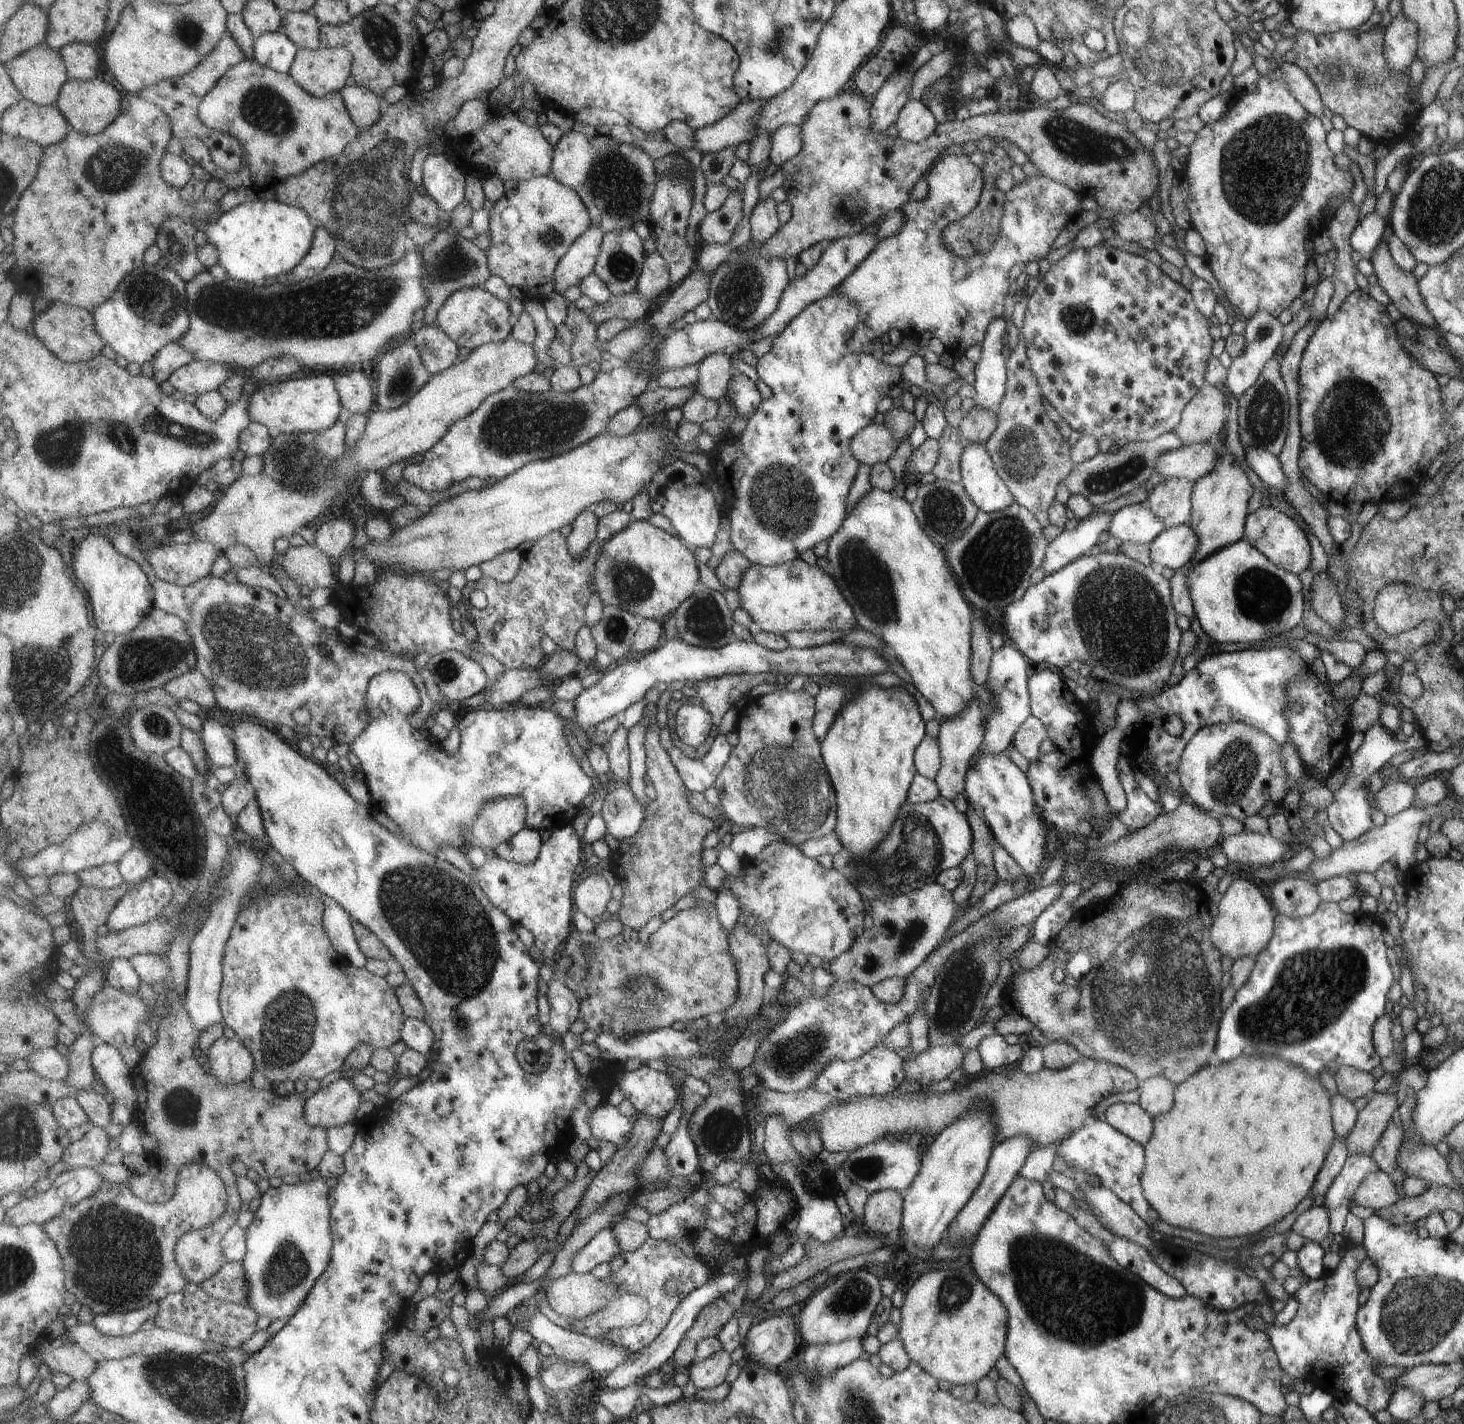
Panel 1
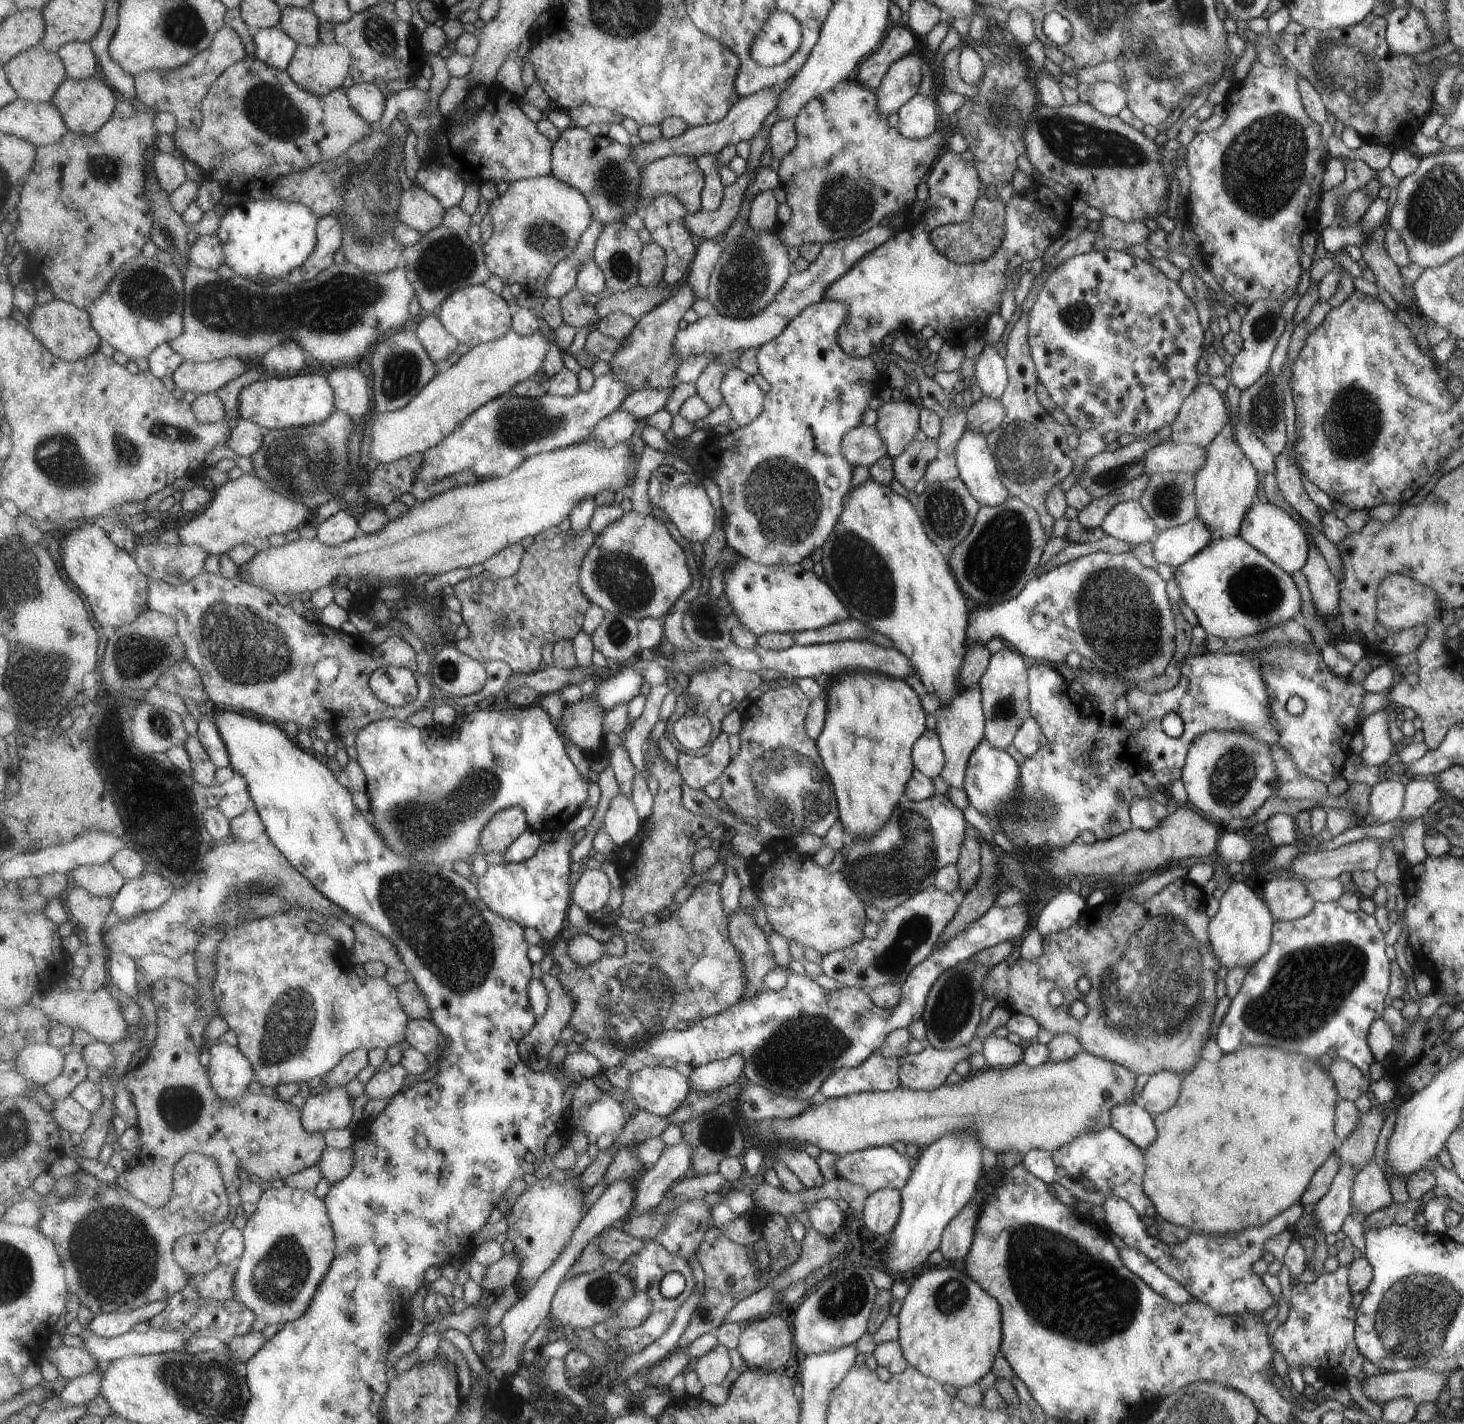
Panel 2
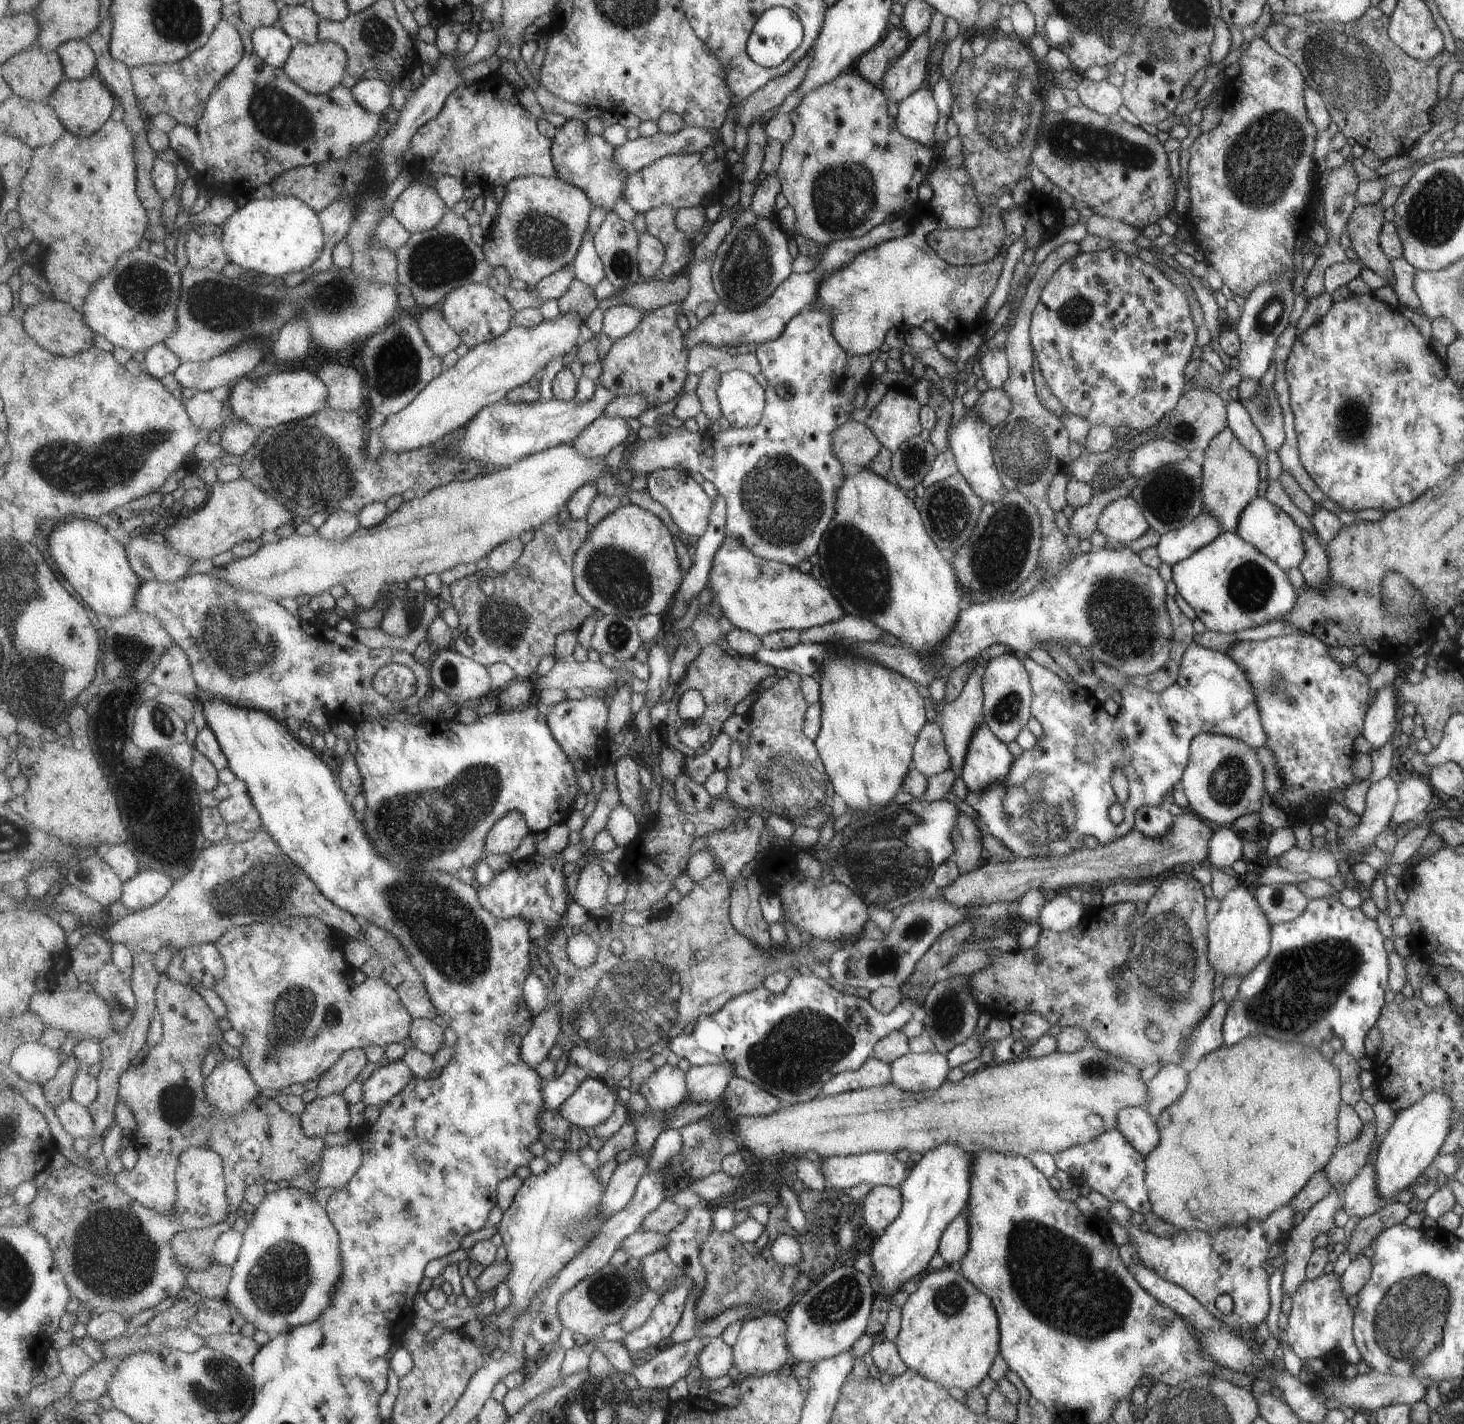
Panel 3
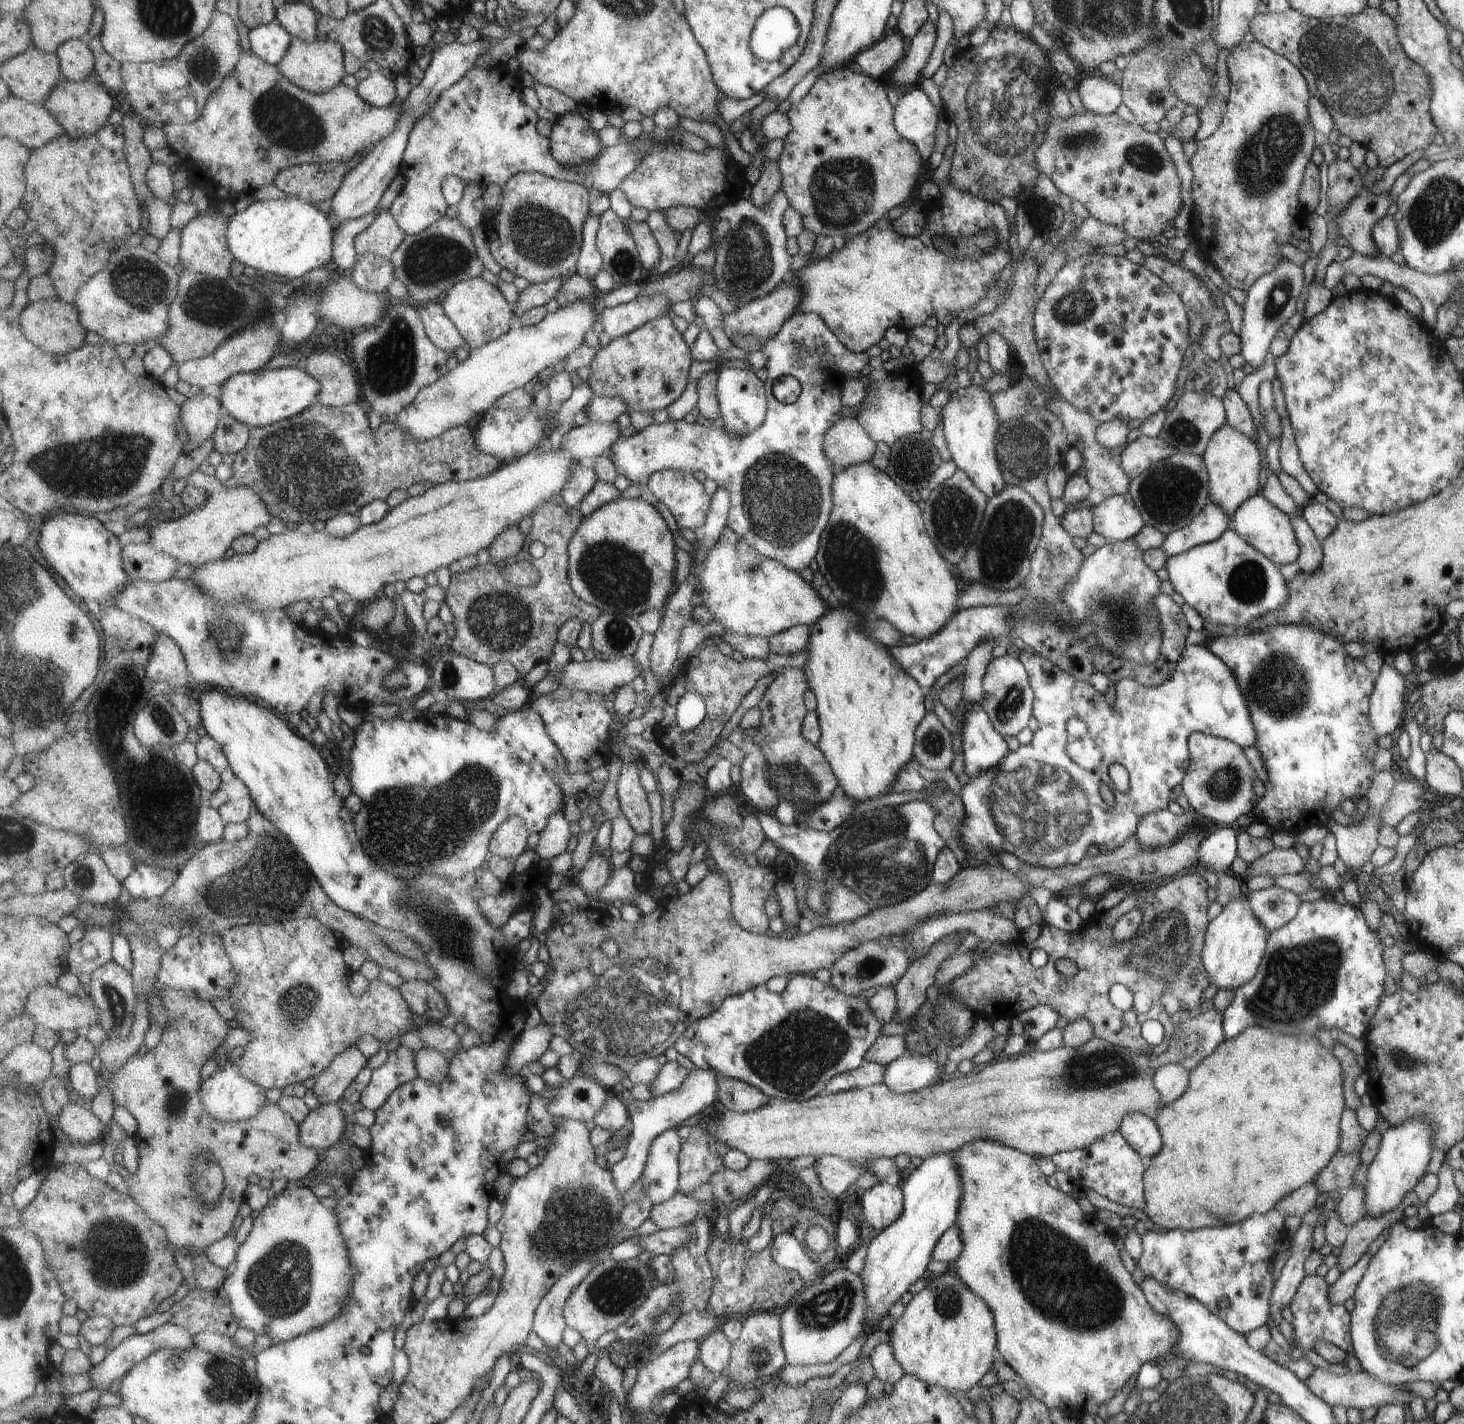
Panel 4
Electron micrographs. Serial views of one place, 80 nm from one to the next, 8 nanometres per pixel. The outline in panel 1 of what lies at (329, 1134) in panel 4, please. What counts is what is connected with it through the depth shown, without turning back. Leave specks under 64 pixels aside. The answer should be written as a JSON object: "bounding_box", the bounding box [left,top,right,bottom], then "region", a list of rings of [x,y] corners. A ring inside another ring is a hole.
{"bounding_box":[305,1077,361,1127],"region":[[[343,1077],[336,1081],[329,1083],[326,1087],[321,1088],[315,1092],[305,1102],[305,1120],[313,1126],[338,1127],[346,1125],[350,1120],[356,1119],[355,1112],[359,1110],[361,1104],[361,1092],[353,1086],[351,1078]]]}

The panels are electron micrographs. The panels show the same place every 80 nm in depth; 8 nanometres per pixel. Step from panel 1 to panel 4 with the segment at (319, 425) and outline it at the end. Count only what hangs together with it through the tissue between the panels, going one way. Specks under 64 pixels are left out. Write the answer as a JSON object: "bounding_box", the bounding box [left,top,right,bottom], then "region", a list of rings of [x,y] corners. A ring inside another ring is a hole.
{"bounding_box":[219,365,322,428],"region":[[[302,365],[238,373],[219,387],[222,391],[220,402],[225,413],[251,428],[267,427],[295,417],[310,409],[322,393],[322,385],[312,378]]]}

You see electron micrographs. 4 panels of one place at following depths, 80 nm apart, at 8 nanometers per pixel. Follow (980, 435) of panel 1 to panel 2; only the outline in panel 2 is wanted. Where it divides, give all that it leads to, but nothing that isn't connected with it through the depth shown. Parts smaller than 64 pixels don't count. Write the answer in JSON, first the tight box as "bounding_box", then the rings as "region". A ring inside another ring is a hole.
{"bounding_box":[965,396,1006,436],"region":[[[985,396],[973,401],[966,409],[965,430],[975,430],[977,434],[981,432],[985,436],[991,433],[991,430],[997,429],[1006,415],[999,400]]]}

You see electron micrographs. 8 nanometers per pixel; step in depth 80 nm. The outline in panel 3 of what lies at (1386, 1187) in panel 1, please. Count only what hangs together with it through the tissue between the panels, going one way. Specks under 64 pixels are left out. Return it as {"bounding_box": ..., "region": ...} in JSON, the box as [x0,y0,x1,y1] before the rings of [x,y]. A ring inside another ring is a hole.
{"bounding_box":[1343,1156,1386,1218],"region":[[[1375,1156],[1374,1162],[1365,1164],[1359,1173],[1345,1185],[1345,1202],[1343,1212],[1348,1217],[1364,1218],[1374,1214],[1386,1201],[1379,1198],[1375,1190]]]}

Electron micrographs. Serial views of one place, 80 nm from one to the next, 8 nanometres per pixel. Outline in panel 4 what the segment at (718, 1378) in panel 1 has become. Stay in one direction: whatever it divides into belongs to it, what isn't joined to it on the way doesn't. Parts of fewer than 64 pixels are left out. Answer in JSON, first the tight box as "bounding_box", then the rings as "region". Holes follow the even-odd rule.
{"bounding_box":[700,1329,731,1374],"region":[[[722,1329],[709,1334],[700,1344],[700,1360],[705,1367],[719,1374],[730,1367],[731,1342]]]}

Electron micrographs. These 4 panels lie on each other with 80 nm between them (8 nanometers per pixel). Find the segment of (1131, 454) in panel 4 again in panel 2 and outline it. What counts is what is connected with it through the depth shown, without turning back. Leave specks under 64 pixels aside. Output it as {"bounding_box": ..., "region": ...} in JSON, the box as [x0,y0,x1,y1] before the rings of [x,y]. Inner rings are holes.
{"bounding_box":[1142,440,1204,476],"region":[[[1169,440],[1157,443],[1144,453],[1142,472],[1147,476],[1168,471],[1195,473],[1203,465],[1204,450],[1199,446]]]}

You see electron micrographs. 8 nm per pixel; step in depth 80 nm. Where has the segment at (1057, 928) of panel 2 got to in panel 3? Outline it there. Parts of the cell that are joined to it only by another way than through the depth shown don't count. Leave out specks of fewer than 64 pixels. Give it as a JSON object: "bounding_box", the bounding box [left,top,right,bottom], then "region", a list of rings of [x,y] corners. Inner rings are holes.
{"bounding_box":[1037,891,1084,931],"region":[[[1065,891],[1056,892],[1055,897],[1039,910],[1037,925],[1041,930],[1067,931],[1079,924],[1084,912],[1081,902],[1073,904]]]}

